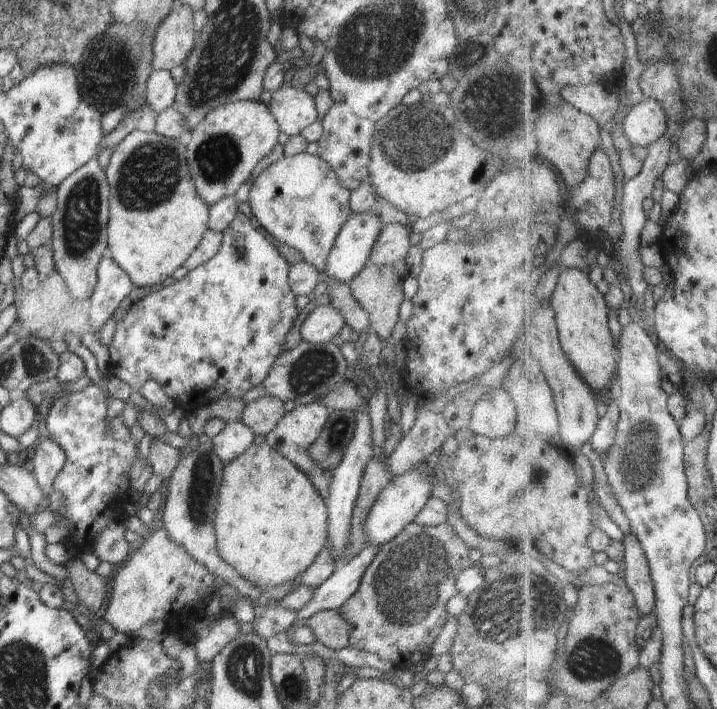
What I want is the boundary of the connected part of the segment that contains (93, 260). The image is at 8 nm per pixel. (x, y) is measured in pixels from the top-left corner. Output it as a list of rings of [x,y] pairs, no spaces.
[[[97,159],[88,161],[82,168],[73,172],[57,187],[56,212],[51,217],[52,250],[55,270],[66,282],[72,298],[88,300],[96,286],[97,268],[102,257],[107,255],[107,224],[109,221],[109,184]]]

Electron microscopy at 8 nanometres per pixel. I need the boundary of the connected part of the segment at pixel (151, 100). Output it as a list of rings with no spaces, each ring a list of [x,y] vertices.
[[[152,70],[146,81],[145,101],[154,114],[160,114],[167,108],[174,107],[177,85],[170,71]]]

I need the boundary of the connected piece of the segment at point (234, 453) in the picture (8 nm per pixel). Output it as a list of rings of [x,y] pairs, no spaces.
[[[242,421],[226,423],[224,430],[214,436],[211,442],[216,456],[223,463],[232,462],[234,458],[242,456],[254,442],[254,434]]]

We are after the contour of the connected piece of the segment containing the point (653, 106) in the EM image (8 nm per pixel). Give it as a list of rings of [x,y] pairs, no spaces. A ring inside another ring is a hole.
[[[644,98],[629,110],[624,132],[632,144],[649,147],[658,142],[669,129],[670,116],[664,104],[655,98]]]

